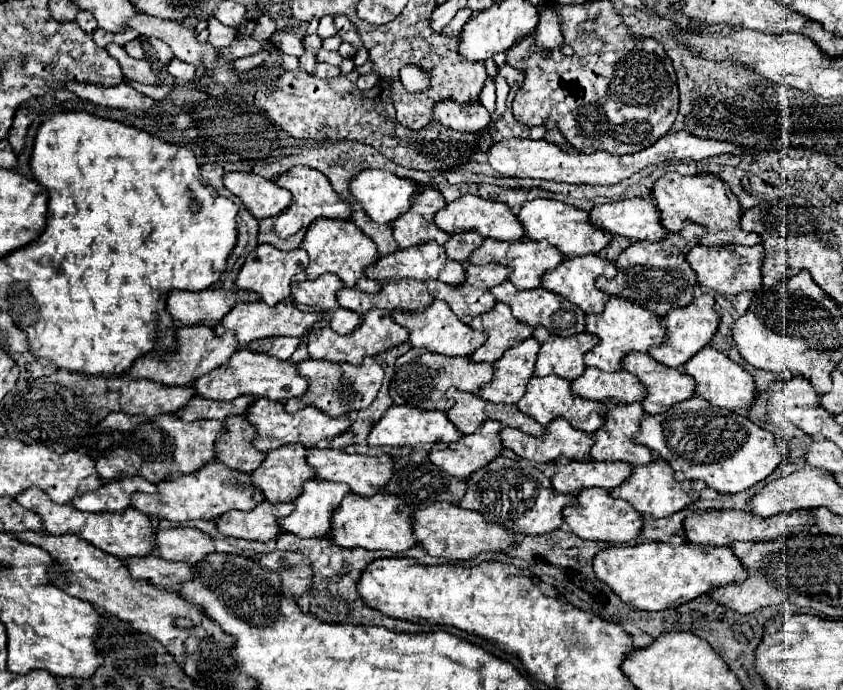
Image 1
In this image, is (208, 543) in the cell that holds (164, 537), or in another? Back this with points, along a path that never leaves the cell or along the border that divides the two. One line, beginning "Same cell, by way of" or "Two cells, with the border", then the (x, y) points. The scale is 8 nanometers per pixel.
Same cell, by way of (185, 543)

